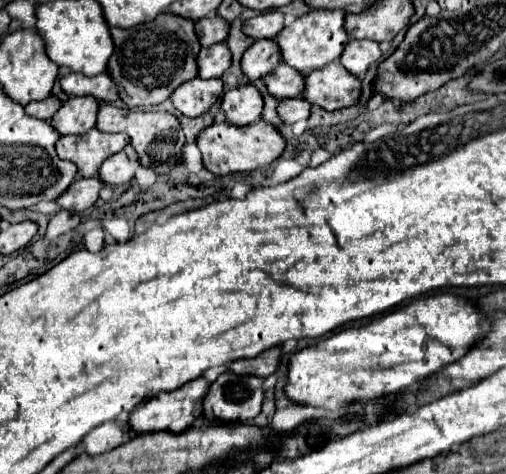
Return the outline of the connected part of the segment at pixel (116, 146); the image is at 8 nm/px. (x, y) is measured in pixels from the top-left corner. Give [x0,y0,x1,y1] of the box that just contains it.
[56,129,128,177]

